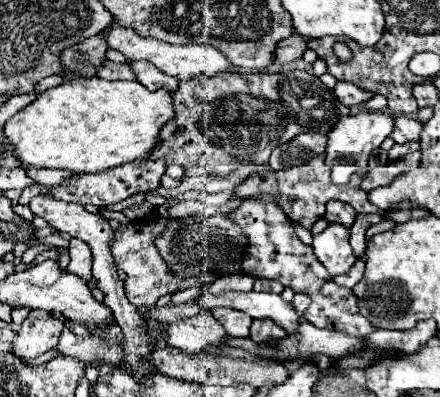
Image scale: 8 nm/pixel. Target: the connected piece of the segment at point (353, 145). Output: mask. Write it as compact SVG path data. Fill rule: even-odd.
M360 112L356 116L342 116L338 124L326 134L328 144L324 150L326 166L330 166L330 178L334 184L346 184L354 174L360 174L368 166L368 158L380 148L384 138L392 132L394 118L386 112Z

